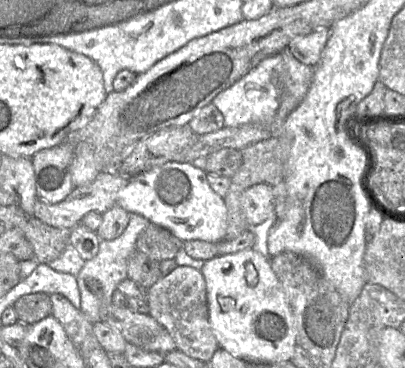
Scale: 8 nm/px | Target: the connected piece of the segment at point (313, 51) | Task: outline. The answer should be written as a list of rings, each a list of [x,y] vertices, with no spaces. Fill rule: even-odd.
[[[321,28],[293,38],[288,45],[291,54],[302,64],[315,66],[329,39],[330,28]]]

